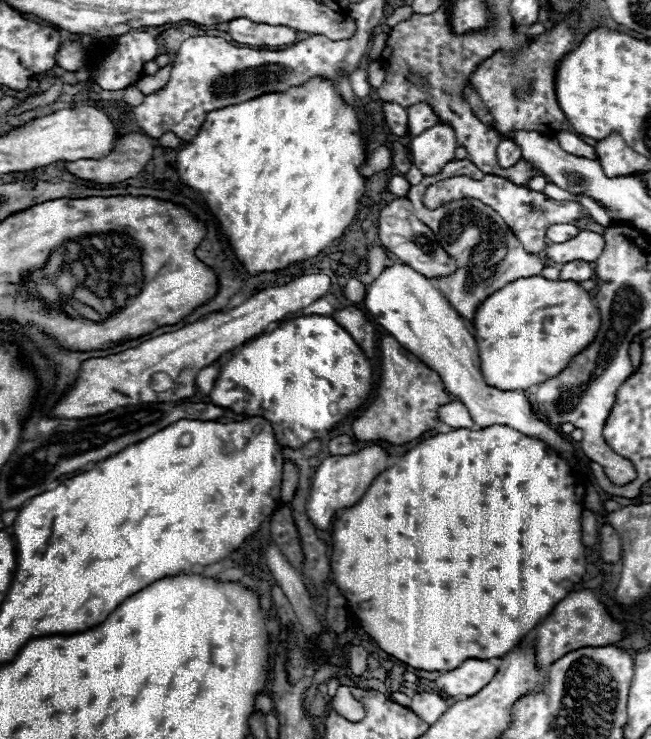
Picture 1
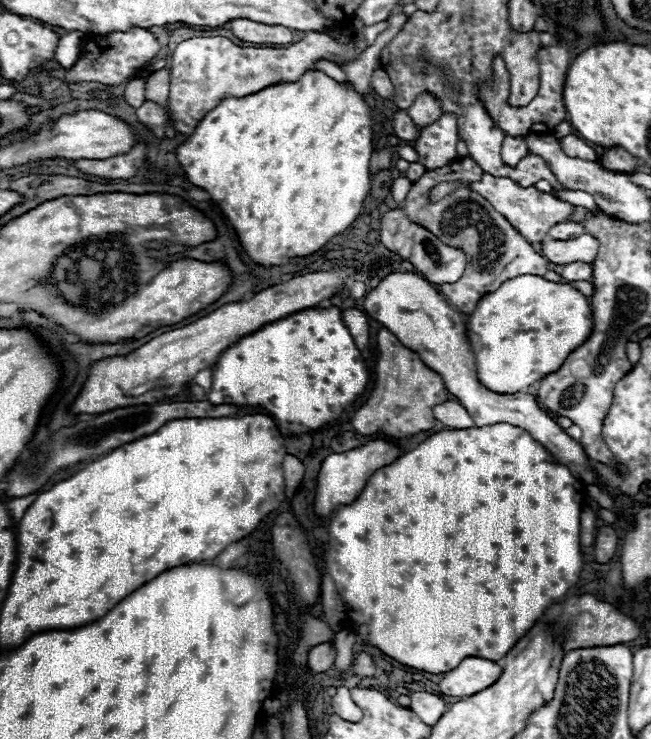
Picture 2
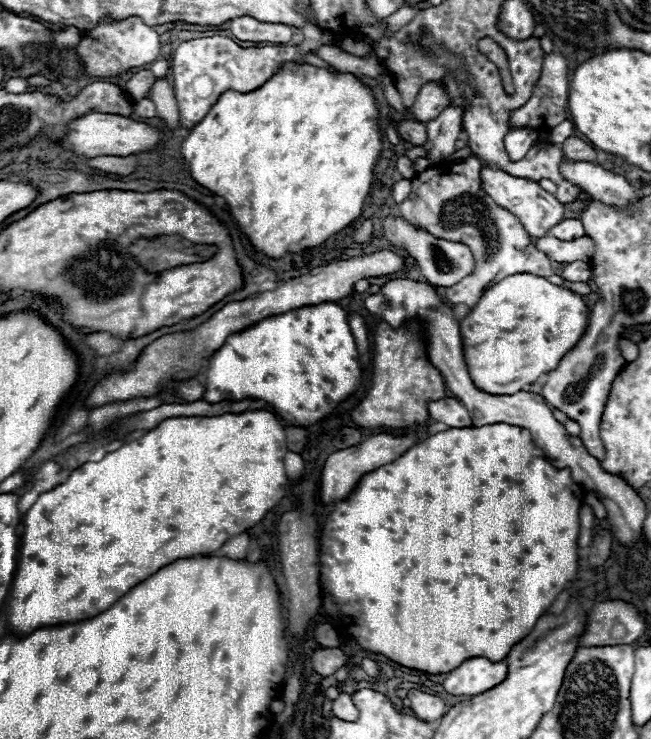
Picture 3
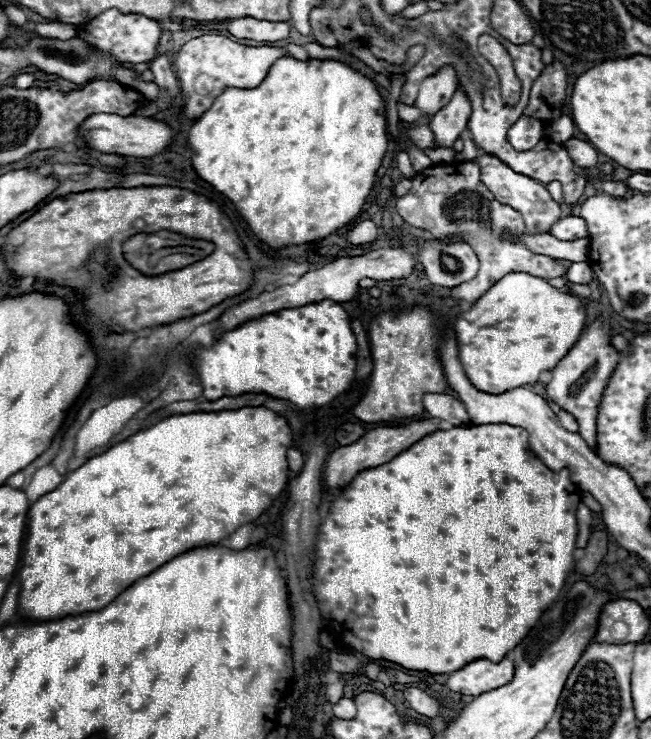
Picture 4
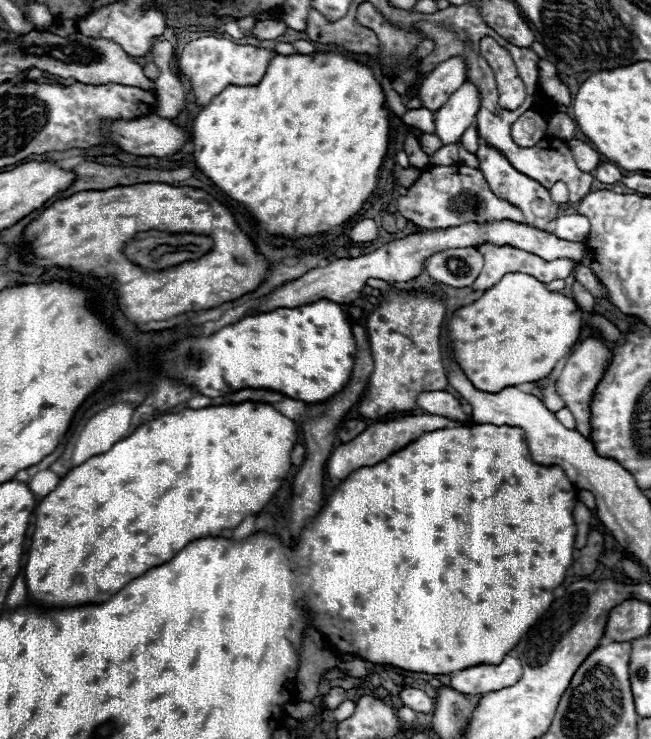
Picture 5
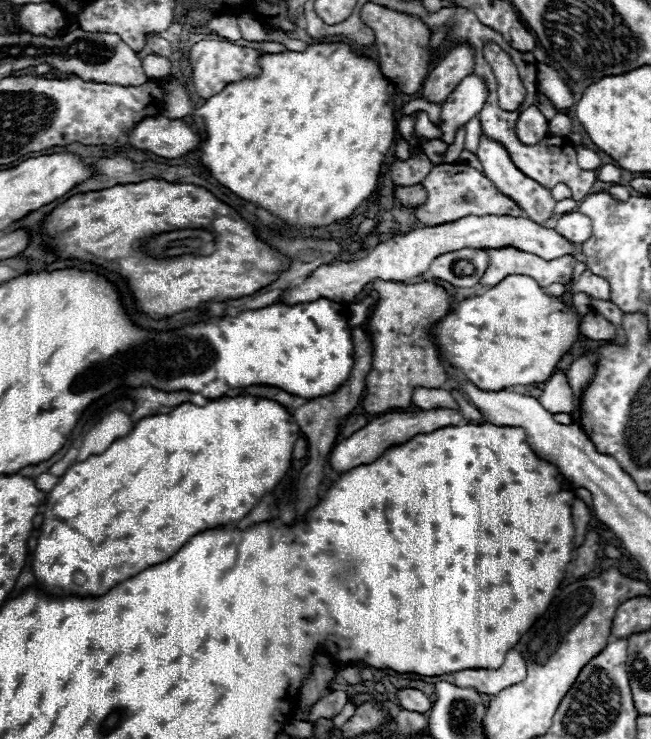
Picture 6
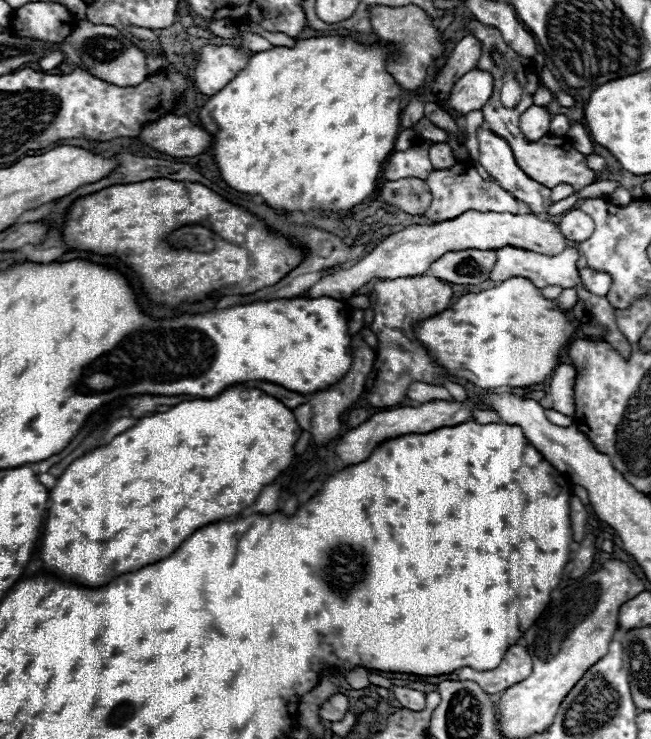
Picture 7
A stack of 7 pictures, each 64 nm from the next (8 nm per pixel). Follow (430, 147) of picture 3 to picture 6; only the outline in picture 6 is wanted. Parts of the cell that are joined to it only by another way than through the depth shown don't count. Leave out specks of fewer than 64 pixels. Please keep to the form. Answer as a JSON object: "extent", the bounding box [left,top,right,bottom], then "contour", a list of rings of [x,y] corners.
{"extent":[438,74,488,144],"contour":[[[474,74],[466,76],[466,80],[462,80],[458,88],[454,88],[454,92],[446,98],[440,110],[442,122],[438,128],[442,130],[442,140],[446,144],[452,144],[458,128],[466,126],[466,122],[470,122],[482,110],[486,94],[488,90],[484,82]]]}

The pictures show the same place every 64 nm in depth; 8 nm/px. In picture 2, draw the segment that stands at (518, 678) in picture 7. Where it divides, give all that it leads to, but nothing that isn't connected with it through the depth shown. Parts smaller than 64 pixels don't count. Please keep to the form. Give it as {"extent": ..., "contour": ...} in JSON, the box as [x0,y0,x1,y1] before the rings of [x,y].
{"extent":[438,656,502,698],"contour":[[[470,656],[462,660],[458,668],[446,672],[444,678],[438,682],[438,686],[446,696],[466,698],[494,684],[494,680],[498,680],[500,674],[502,674],[502,668],[496,662]]]}

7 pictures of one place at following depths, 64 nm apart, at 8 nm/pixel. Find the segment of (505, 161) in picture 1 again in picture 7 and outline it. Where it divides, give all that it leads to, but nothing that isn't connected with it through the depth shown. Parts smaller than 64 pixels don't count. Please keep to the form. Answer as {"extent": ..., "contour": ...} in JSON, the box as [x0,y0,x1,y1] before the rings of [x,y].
{"extent":[520,104,552,142],"contour":[[[532,104],[520,116],[520,130],[522,130],[526,140],[536,142],[536,140],[540,140],[542,136],[546,136],[550,132],[550,120],[552,120],[552,116],[544,108]]]}

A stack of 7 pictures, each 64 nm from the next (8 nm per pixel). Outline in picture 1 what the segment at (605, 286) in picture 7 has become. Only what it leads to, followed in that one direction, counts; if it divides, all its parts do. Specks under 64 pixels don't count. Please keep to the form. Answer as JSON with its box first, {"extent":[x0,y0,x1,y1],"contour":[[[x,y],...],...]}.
{"extent":[560,262,594,282],"contour":[[[566,262],[560,270],[560,280],[576,280],[584,282],[594,276],[594,270],[588,262]]]}

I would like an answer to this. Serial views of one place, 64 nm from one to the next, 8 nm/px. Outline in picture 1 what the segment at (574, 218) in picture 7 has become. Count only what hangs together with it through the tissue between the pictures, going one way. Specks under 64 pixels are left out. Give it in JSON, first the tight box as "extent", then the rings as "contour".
{"extent":[546,224,580,244],"contour":[[[552,224],[546,230],[546,238],[554,244],[560,244],[562,240],[570,240],[570,236],[576,236],[580,230],[574,224]]]}

